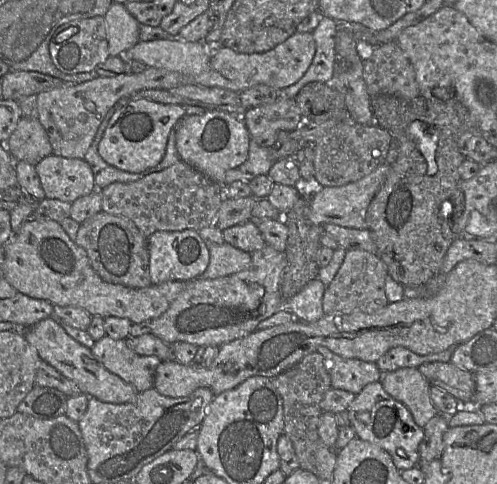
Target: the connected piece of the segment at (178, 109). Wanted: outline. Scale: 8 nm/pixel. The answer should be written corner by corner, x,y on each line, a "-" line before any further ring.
132,98
115,105
115,112
108,120
103,136
98,144
98,154
101,158
120,170
139,173
158,165
163,159
169,135
176,125
186,117
183,106
160,104
145,98

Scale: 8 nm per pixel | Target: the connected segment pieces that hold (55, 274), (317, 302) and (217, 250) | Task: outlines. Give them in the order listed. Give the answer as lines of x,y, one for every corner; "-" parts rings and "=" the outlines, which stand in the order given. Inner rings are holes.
34,216
28,219
22,225
20,231
5,245
3,277
17,292
47,300
53,306
73,306
85,310
91,316
125,318
135,324
151,322
151,320
160,317
168,310
187,284
187,281
170,281
151,284
143,288
130,288
105,282
94,271
86,251
70,239
58,222
39,220
=
308,283
299,293
285,302
285,309
302,322
314,323
324,317
322,308
324,291
324,285
=
224,242
208,245
209,264
196,279
216,279
246,270
251,265
252,254

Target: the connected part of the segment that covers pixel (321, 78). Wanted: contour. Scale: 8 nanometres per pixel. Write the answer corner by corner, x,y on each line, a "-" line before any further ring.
324,16
312,31
316,50
310,67
301,78
302,86
309,82
331,84
335,71
338,27
339,23
336,20

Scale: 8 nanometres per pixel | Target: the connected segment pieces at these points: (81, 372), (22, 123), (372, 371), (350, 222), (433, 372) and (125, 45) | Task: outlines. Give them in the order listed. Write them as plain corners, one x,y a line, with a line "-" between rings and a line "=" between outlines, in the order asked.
55,317
43,319
33,326
25,328
23,335
37,350
40,359
54,367
63,376
74,381
82,394
116,404
130,403
136,399
139,392
134,386
108,371
95,358
90,348
80,344
66,333
=
21,118
5,145
14,161
25,161
32,165
53,154
43,125
33,118
=
318,347
316,352
324,358
331,388
358,395
368,384
381,379
382,372
376,363
343,358
325,347
=
384,162
370,174
343,186
322,187
308,201
308,219
316,225
335,224
346,228
366,229
366,211
389,174
391,164
=
450,362
425,363
418,370
432,386
446,391
463,403
472,401
476,390
473,373
=
112,3
104,19
109,54
124,58
124,53
140,41
141,24
121,3

